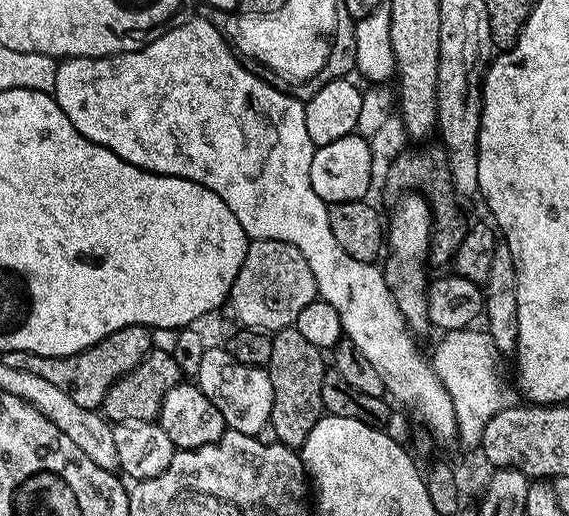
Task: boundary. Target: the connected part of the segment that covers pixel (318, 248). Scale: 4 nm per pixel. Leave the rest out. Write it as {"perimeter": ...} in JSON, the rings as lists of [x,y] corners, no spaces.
{"perimeter":[[[185,18],[166,27],[159,38],[155,38],[150,44],[144,44],[142,48],[136,48],[133,52],[120,52],[117,56],[71,56],[62,59],[57,66],[52,95],[63,110],[63,114],[67,114],[67,118],[71,118],[75,130],[79,130],[79,134],[83,134],[91,142],[119,154],[119,158],[131,162],[136,168],[142,168],[148,172],[158,172],[164,176],[187,178],[197,184],[207,186],[215,194],[219,194],[219,198],[223,198],[223,202],[227,202],[231,214],[235,214],[235,218],[239,218],[250,241],[278,240],[295,246],[295,250],[299,250],[299,254],[303,254],[303,258],[307,258],[307,262],[311,266],[311,274],[315,274],[318,297],[326,300],[335,308],[341,319],[344,339],[351,341],[355,350],[359,350],[359,354],[363,354],[363,358],[367,358],[367,362],[371,362],[371,366],[375,366],[375,374],[379,374],[379,378],[383,378],[386,393],[394,401],[397,399],[402,404],[398,404],[402,409],[417,408],[422,422],[425,423],[422,424],[424,431],[428,432],[430,437],[436,438],[438,441],[440,441],[439,439],[452,441],[457,435],[457,423],[455,422],[455,410],[451,406],[451,396],[439,382],[430,357],[426,353],[425,356],[421,353],[421,348],[417,345],[418,337],[410,332],[409,322],[403,318],[403,314],[399,314],[399,306],[395,306],[395,298],[387,286],[384,271],[376,263],[368,264],[351,258],[351,254],[347,254],[347,250],[343,250],[343,246],[339,246],[335,234],[331,234],[329,205],[323,198],[319,198],[319,194],[315,194],[315,190],[311,186],[311,158],[315,149],[310,136],[307,135],[304,103],[297,100],[288,91],[280,92],[275,85],[260,80],[253,72],[248,72],[237,61],[238,53],[231,47],[230,41],[226,37],[225,40],[221,37],[220,30],[211,21]]]}

